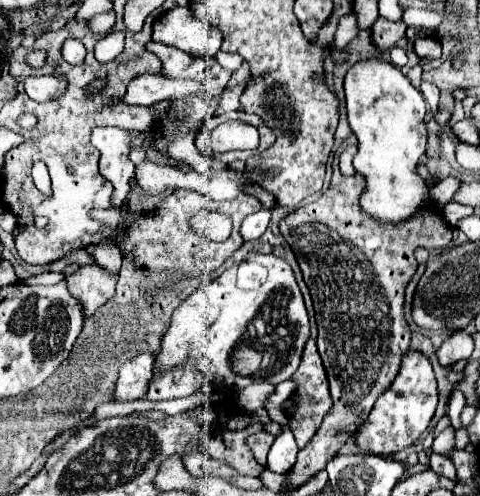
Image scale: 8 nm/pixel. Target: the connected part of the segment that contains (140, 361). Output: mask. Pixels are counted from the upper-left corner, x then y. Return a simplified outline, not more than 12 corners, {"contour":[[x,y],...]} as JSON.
{"contour":[[153,352],[125,362],[113,400],[131,402],[147,394]]}

